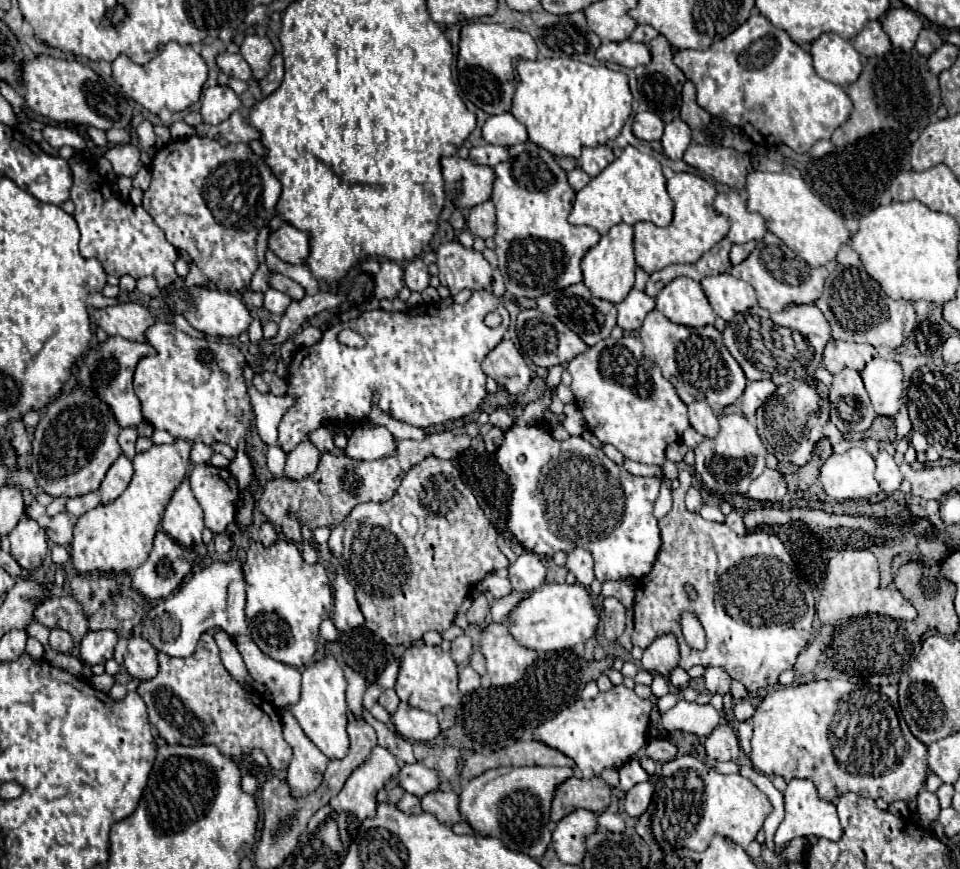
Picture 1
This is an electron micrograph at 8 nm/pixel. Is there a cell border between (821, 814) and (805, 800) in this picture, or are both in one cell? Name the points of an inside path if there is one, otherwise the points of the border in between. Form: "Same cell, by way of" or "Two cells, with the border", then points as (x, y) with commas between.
Same cell, by way of (811, 810)

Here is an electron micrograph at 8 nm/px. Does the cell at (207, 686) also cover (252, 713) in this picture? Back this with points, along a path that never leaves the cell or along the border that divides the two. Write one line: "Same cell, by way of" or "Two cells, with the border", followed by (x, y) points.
Same cell, by way of (231, 696)

